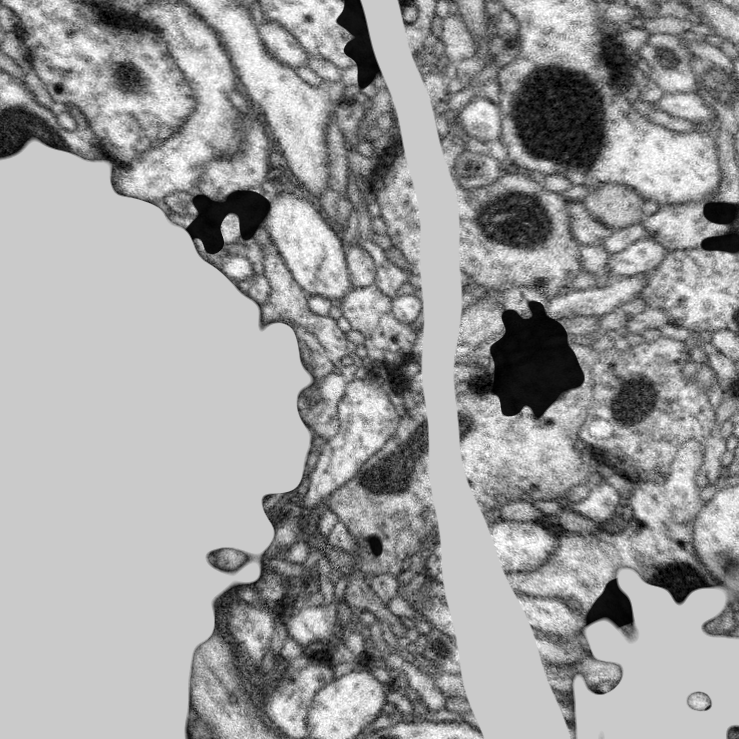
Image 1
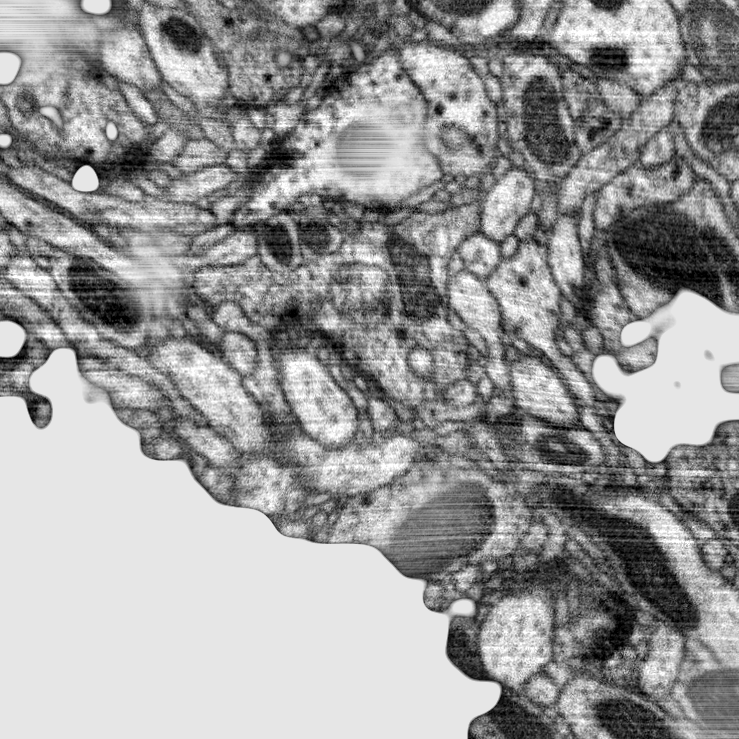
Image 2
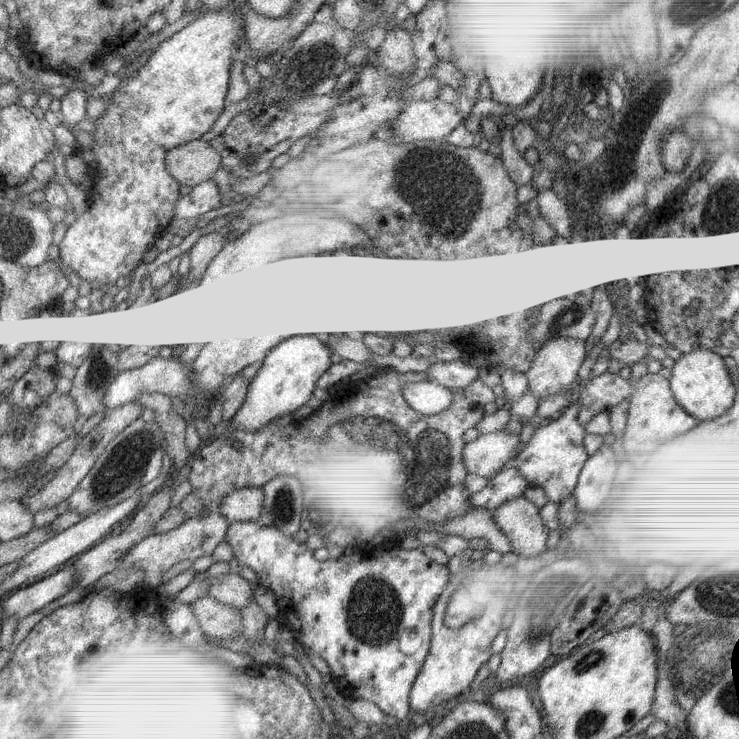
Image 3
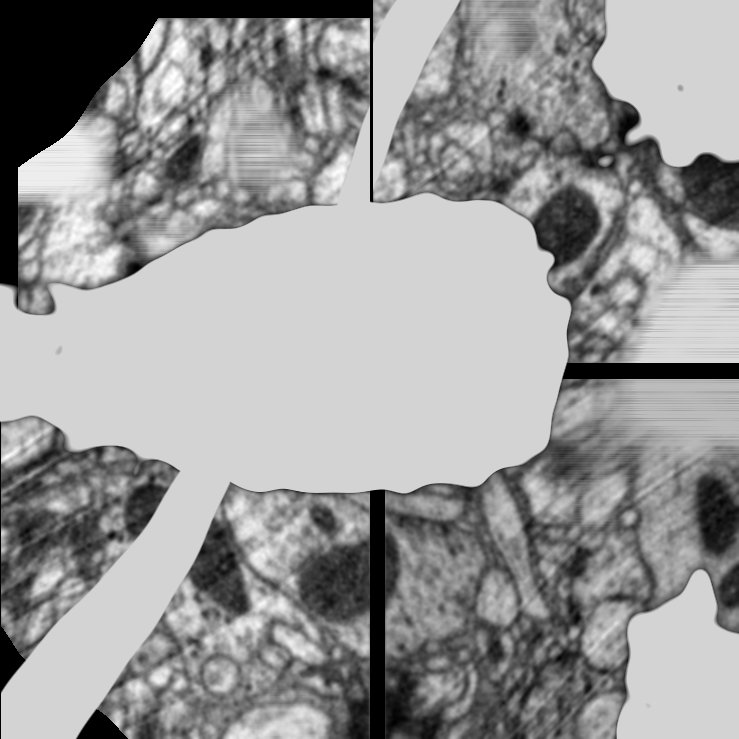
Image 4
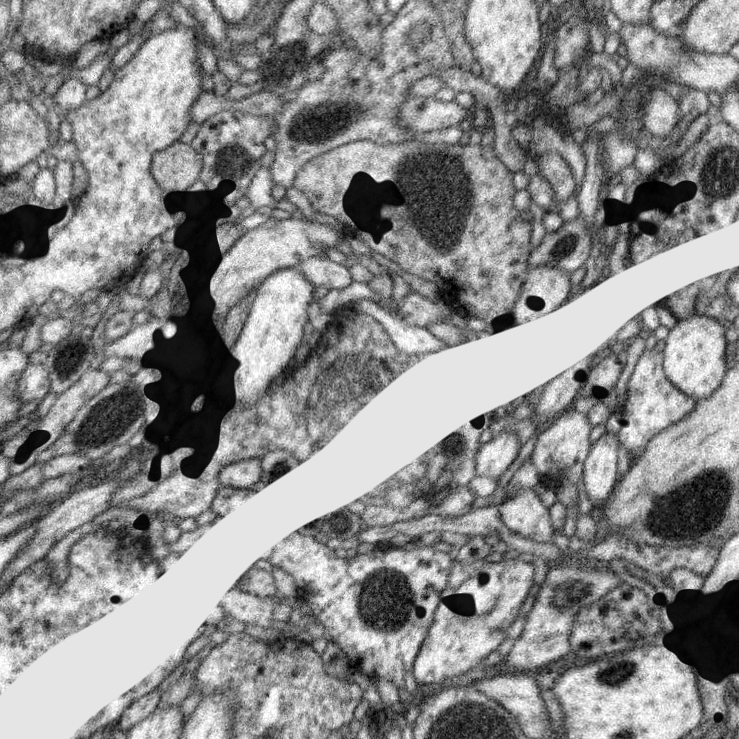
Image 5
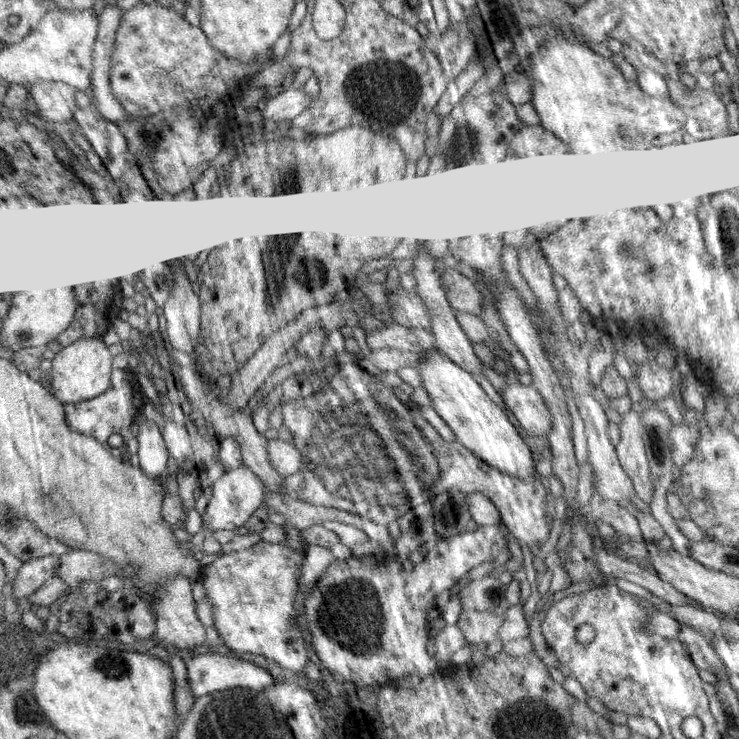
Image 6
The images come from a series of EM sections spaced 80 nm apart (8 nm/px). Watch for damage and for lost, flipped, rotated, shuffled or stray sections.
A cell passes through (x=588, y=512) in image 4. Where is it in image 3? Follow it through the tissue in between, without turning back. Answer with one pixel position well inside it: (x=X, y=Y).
(x=592, y=489)

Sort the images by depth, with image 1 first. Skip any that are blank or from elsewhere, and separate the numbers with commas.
1, 6, 4, 5, 3, 2

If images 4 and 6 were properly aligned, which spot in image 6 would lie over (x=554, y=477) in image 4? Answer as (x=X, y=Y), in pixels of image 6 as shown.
(x=198, y=458)

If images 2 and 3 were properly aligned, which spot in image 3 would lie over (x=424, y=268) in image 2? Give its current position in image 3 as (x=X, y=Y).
(x=442, y=479)

